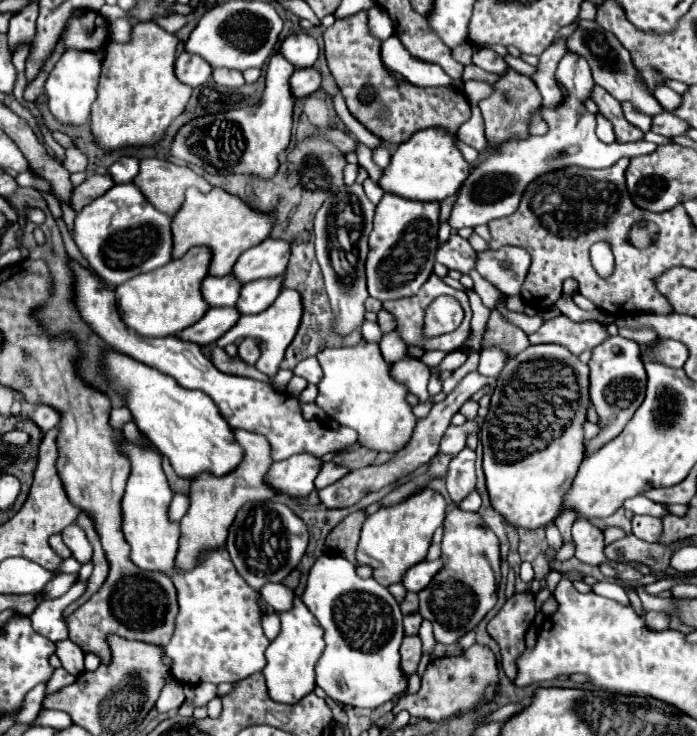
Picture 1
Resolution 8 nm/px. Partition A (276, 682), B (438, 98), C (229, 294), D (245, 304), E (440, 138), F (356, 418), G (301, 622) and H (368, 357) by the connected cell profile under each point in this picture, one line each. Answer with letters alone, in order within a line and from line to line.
A G
B
C
D
E
F H

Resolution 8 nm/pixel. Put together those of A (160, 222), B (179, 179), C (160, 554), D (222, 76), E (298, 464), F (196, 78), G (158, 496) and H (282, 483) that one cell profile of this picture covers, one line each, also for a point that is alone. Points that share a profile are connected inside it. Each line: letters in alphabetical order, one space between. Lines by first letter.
A
B
C G
D
E H
F

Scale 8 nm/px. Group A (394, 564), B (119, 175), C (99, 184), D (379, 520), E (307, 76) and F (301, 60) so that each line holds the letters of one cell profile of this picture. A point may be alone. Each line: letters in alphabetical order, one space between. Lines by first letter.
A D
B
C
E
F

